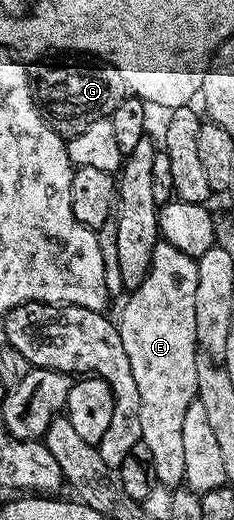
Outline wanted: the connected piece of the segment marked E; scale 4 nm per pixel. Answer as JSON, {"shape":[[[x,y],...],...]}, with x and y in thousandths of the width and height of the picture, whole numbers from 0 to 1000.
{"shape":[[[684,463],[658,477],[654,500],[620,538],[581,558],[538,567],[543,583],[526,588],[526,606],[500,612],[517,662],[551,685],[547,708],[585,731],[585,754],[603,760],[603,831],[611,850],[654,869],[654,908],[662,927],[718,938],[786,933],[791,867],[782,863],[782,813],[808,777],[842,765],[842,523],[850,506],[799,487],[739,475],[718,465]]]}

